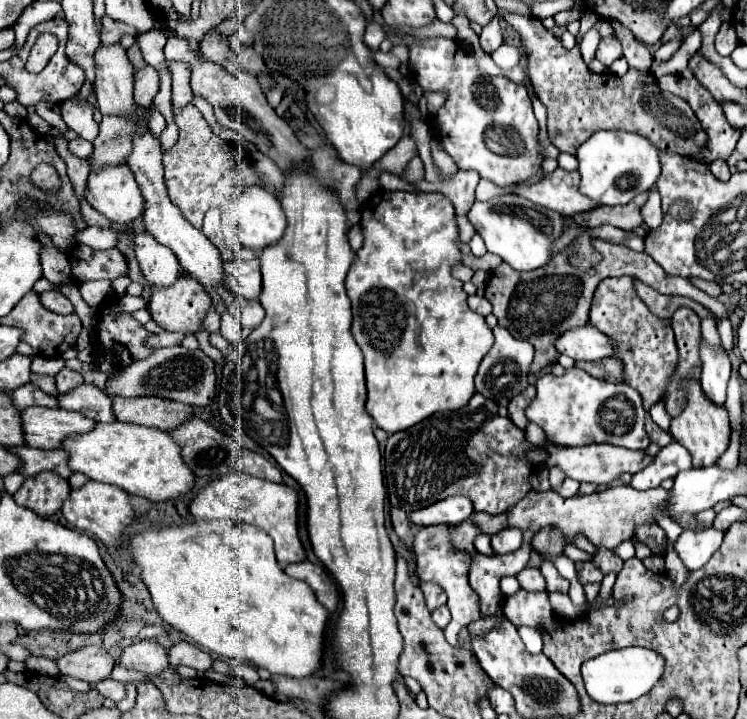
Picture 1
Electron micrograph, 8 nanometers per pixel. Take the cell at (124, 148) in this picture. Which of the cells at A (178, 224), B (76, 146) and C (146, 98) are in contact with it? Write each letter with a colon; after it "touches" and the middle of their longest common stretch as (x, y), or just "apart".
A: touches (131, 144)
B: touches (92, 151)
C: apart

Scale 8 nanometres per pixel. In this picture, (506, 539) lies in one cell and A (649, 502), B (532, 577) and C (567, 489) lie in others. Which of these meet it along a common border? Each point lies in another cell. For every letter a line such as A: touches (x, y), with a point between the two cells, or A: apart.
A: touches (516, 527)
B: apart
C: apart

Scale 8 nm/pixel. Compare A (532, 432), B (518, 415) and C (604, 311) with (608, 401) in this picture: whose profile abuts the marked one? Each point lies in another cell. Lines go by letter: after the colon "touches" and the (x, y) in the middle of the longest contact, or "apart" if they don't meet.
A: touches (542, 429)
B: touches (530, 404)
C: touches (639, 394)

